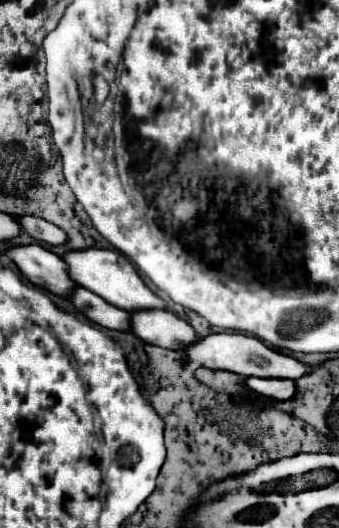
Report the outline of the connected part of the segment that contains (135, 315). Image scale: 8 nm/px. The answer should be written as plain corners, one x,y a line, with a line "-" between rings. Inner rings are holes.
138,309
130,311
132,333
144,343
164,349
182,349
196,341
194,329
178,315
164,309

